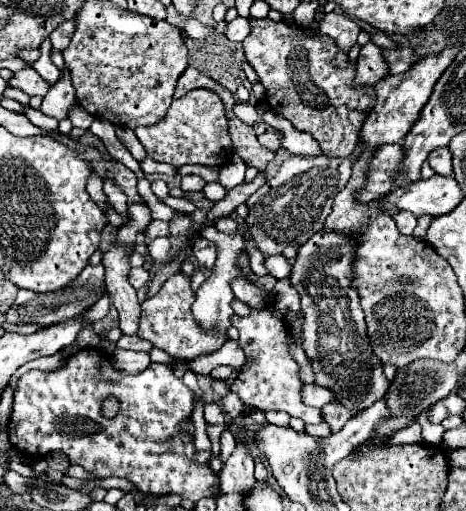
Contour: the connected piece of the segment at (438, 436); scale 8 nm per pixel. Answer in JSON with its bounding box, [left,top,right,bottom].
[417,413,445,446]

